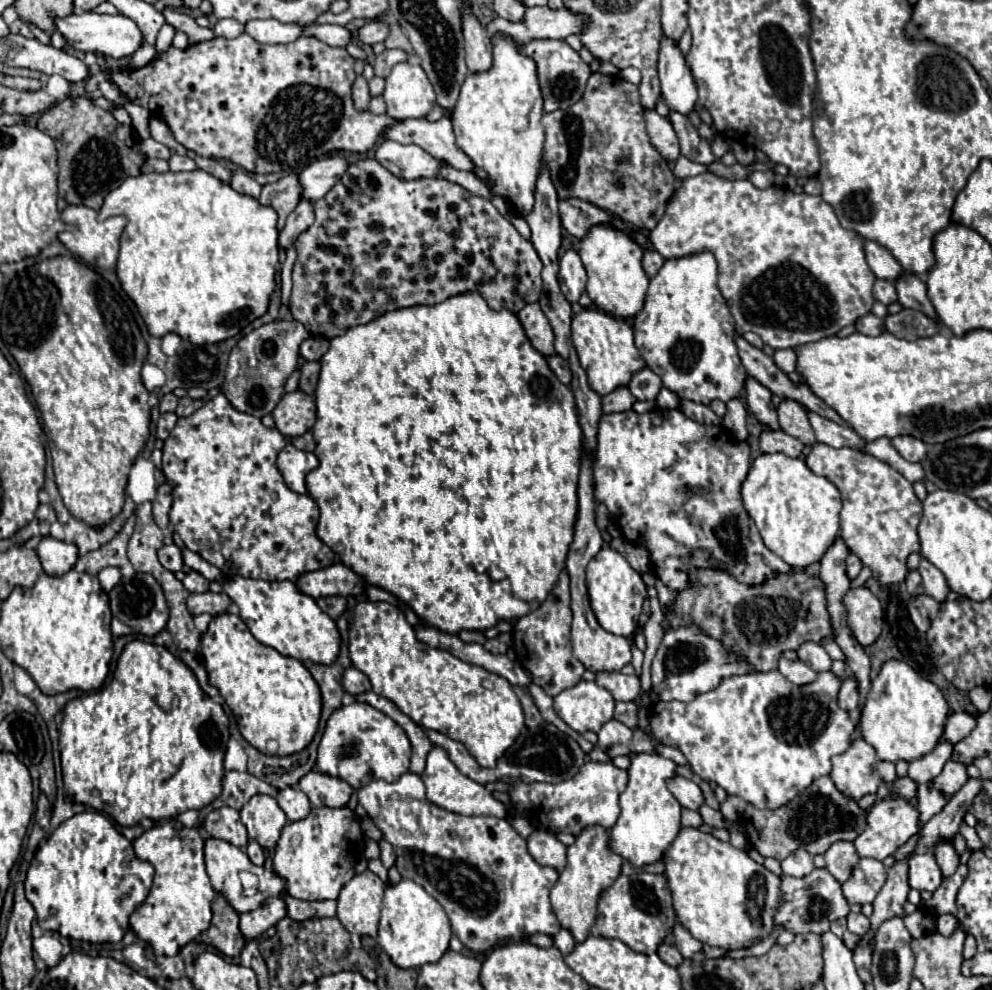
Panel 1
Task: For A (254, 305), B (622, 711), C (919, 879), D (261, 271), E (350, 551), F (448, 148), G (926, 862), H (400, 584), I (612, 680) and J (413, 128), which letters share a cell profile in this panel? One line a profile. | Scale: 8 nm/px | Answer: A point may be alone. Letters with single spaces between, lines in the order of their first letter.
A D
B
C G
E H
F J
I

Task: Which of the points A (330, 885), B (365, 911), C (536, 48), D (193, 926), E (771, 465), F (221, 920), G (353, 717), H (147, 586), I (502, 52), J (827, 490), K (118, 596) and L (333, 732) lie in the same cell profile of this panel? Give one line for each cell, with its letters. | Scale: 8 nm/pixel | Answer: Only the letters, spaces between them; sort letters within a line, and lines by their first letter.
A
B
C
D
E J
F
G L
H K
I

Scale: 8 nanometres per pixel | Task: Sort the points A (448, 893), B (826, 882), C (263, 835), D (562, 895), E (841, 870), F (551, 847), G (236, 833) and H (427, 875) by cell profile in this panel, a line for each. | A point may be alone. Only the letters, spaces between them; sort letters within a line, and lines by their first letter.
A H
B
C
D
E
F
G

